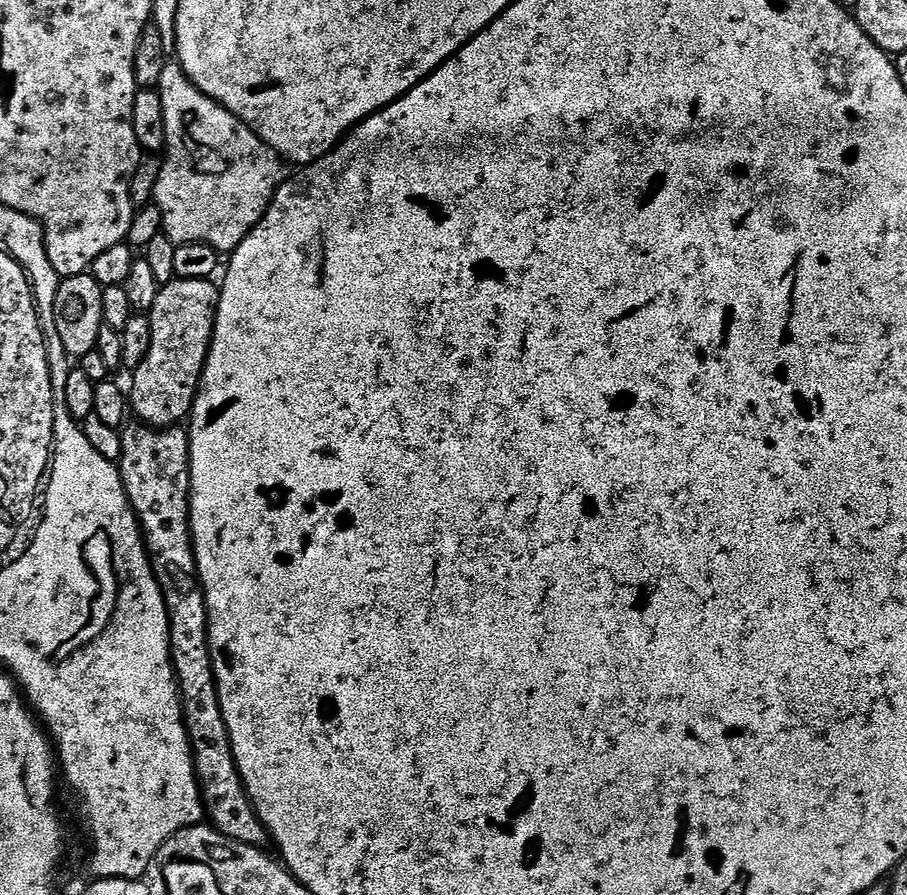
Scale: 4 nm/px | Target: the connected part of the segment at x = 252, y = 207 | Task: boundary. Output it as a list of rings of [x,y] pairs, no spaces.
[[[169,62],[162,70],[158,91],[166,122],[166,151],[162,156],[154,202],[162,210],[163,233],[175,245],[205,240],[215,246],[217,252],[231,254],[248,237],[250,230],[258,226],[276,189],[284,183],[285,161],[245,120],[240,120],[220,101],[206,95],[179,62]]]

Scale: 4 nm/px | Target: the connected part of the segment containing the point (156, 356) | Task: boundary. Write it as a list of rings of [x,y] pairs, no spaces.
[[[172,279],[161,287],[154,306],[147,313],[152,341],[144,362],[131,373],[130,408],[141,425],[149,428],[171,428],[192,415],[204,364],[212,351],[212,331],[216,328],[219,287],[211,279]]]

